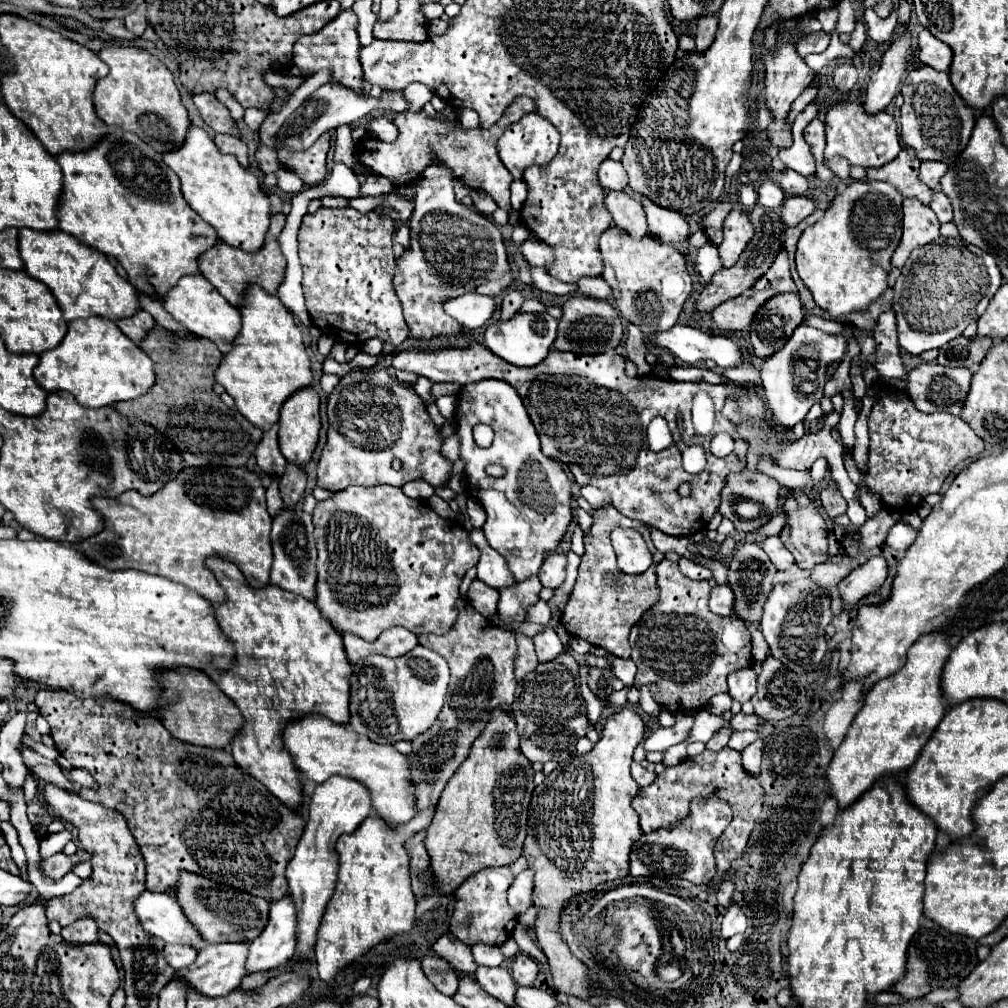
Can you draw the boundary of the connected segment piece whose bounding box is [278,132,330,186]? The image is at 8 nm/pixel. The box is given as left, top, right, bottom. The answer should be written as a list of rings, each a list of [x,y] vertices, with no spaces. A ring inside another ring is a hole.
[[[330,132],[320,136],[310,150],[292,150],[292,148],[278,148],[278,160],[284,168],[296,172],[306,186],[314,186],[326,178],[326,154],[330,150]]]

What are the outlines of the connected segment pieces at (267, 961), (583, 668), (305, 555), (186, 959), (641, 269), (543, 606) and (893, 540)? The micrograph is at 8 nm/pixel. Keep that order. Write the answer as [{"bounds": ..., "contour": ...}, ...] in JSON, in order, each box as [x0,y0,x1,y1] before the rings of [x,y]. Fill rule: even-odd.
[{"bounds":[246,896,296,974],"contour":[[[290,896],[270,906],[270,918],[264,932],[250,942],[246,974],[284,970],[296,954],[296,910]]]},{"bounds":[579,665,605,726],"contour":[[[580,665],[579,668],[579,686],[584,700],[587,704],[587,716],[590,720],[590,726],[594,726],[602,714],[602,708],[605,707],[605,703],[600,700],[596,700],[596,696],[591,690],[588,690],[587,676],[588,676],[589,667],[586,665]]]},{"bounds":[270,510,316,602],"contour":[[[284,510],[272,522],[272,548],[274,548],[274,564],[270,582],[288,592],[296,592],[310,602],[314,602],[316,594],[316,542],[314,542],[314,526],[312,516],[306,512],[290,512]]]},{"bounds":[164,944,196,970],"contour":[[[166,944],[164,946],[164,956],[166,956],[166,962],[174,968],[174,970],[180,970],[180,968],[186,968],[188,964],[192,964],[196,960],[196,950],[190,948],[190,946],[182,946],[182,944]]]},{"bounds":[600,228,692,334],"contour":[[[608,228],[600,238],[604,258],[602,278],[612,288],[612,296],[620,314],[640,326],[644,334],[668,330],[676,324],[686,296],[692,292],[692,278],[686,270],[686,258],[672,246],[660,244],[656,238],[634,240],[618,228]]]},{"bounds":[528,600,550,624],"contour":[[[538,600],[538,604],[534,604],[532,608],[528,608],[528,620],[530,622],[538,622],[538,624],[548,624],[550,620],[550,608],[544,600]]]},{"bounds":[886,522,918,552],"contour":[[[898,522],[898,524],[890,530],[890,534],[888,534],[888,538],[886,538],[886,546],[894,548],[894,550],[898,550],[898,552],[906,552],[906,550],[912,546],[912,542],[916,540],[916,536],[918,536],[918,530],[916,530],[916,528],[912,528],[910,524]]]}]

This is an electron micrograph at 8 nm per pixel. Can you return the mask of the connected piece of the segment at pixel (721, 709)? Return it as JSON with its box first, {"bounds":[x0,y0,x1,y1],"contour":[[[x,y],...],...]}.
{"bounds":[706,694,732,716],"contour":[[[718,694],[716,698],[710,700],[710,704],[708,704],[706,710],[712,712],[712,714],[716,714],[716,716],[722,716],[726,710],[730,710],[730,706],[732,706],[730,694]]]}

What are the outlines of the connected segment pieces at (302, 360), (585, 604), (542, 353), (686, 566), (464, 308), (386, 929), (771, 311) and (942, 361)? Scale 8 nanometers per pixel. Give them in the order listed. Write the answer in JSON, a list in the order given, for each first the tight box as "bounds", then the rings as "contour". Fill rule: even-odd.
[{"bounds":[216,286,312,432],"contour":[[[254,286],[248,288],[244,298],[246,304],[240,308],[242,332],[234,340],[232,352],[226,354],[216,368],[216,382],[220,382],[234,398],[238,412],[266,432],[278,424],[282,404],[294,392],[312,384],[312,372],[302,334],[284,304]]]},{"bounds":[562,506,664,658],"contour":[[[614,506],[602,508],[602,510],[594,510],[592,514],[594,524],[590,528],[590,532],[584,536],[584,544],[586,544],[586,554],[582,556],[580,562],[580,570],[578,570],[578,580],[576,586],[570,594],[570,600],[562,612],[562,626],[566,628],[566,632],[574,638],[582,638],[594,646],[604,648],[606,652],[618,656],[618,658],[628,658],[630,656],[630,644],[628,644],[628,632],[632,628],[632,624],[658,600],[658,586],[656,586],[656,576],[654,576],[654,568],[650,568],[644,574],[638,576],[628,576],[616,570],[616,554],[612,550],[610,544],[610,532],[616,526],[622,528],[634,528],[638,530],[646,544],[650,546],[650,552],[653,557],[654,566],[659,564],[664,558],[662,552],[656,550],[656,546],[650,540],[650,528],[634,522],[626,516],[622,516],[620,512],[616,512]]]},{"bounds":[484,312,558,368],"contour":[[[542,312],[542,314],[516,314],[508,322],[496,320],[492,326],[488,326],[484,342],[486,342],[488,350],[492,350],[496,356],[506,360],[508,364],[530,368],[530,366],[540,364],[548,356],[548,352],[550,352],[550,348],[556,340],[556,334],[558,334],[558,320],[552,318],[548,312]]]},{"bounds":[678,558,712,580],"contour":[[[682,558],[682,560],[678,562],[678,566],[680,566],[680,570],[682,570],[688,578],[692,578],[692,580],[710,580],[710,578],[712,578],[712,572],[710,572],[708,568],[704,568],[704,566],[700,566],[700,564],[694,564],[694,562],[686,560],[686,558]]]},{"bounds":[444,294,498,330],"contour":[[[466,294],[444,302],[444,310],[448,312],[448,316],[452,316],[464,328],[470,328],[470,330],[482,328],[494,316],[496,308],[498,306],[494,298],[482,296],[482,294]]]},{"bounds":[316,808,434,986],"contour":[[[426,808],[402,828],[390,828],[382,818],[366,818],[354,834],[340,836],[336,850],[340,856],[340,872],[336,892],[326,908],[316,942],[318,978],[332,986],[338,972],[360,960],[376,944],[412,930],[416,918],[416,900],[408,880],[408,854],[404,840],[418,830],[428,828],[434,808]]]},{"bounds":[750,294,806,358],"contour":[[[778,294],[764,304],[750,326],[750,342],[758,358],[778,352],[792,336],[794,328],[806,318],[798,294]]]},{"bounds":[936,336,992,370],"contour":[[[958,336],[956,340],[952,340],[952,342],[944,344],[944,348],[940,348],[936,362],[940,366],[948,366],[948,368],[970,368],[970,370],[974,370],[984,360],[984,356],[990,348],[992,348],[990,338]]]}]

